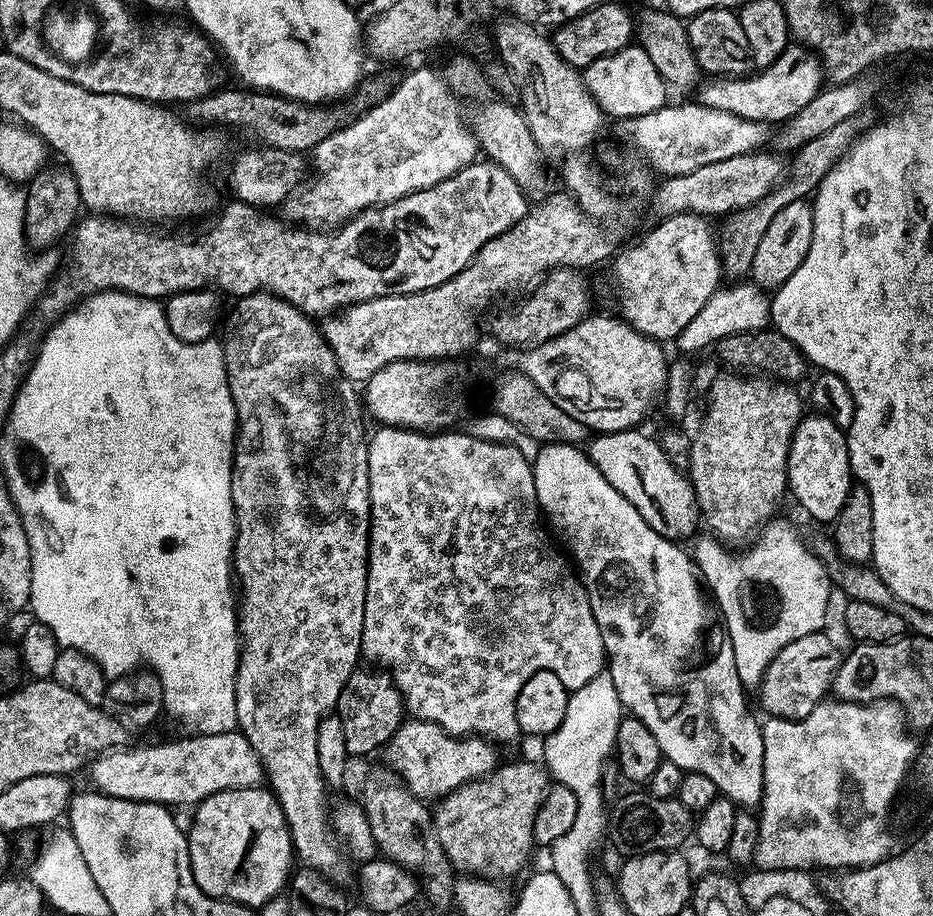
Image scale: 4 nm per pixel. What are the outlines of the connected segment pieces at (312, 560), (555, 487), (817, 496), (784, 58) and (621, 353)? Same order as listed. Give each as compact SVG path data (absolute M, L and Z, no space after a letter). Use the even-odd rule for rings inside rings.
M255 292L249 296L241 296L235 301L236 309L232 312L232 317L228 320L228 337L223 337L224 345L224 365L228 371L228 385L230 386L230 394L234 398L234 406L236 407L236 453L232 455L232 501L234 502L234 510L236 511L236 545L232 551L232 567L234 569L235 579L238 581L239 600L238 600L238 619L240 622L240 664L236 668L236 722L238 731L249 740L249 745L257 752L258 758L261 760L261 766L264 768L264 775L267 783L270 785L270 791L276 797L276 801L282 806L282 814L288 823L290 830L290 838L297 859L307 868L318 869L329 880L337 885L345 885L348 878L348 864L345 851L338 841L338 837L333 829L333 821L330 819L330 811L328 812L328 792L329 789L322 778L322 770L318 770L318 726L323 716L329 715L335 709L342 686L346 686L346 682L350 678L350 674L357 671L358 665L361 663L362 653L362 626L364 625L364 615L366 614L366 582L368 581L368 525L372 515L372 503L368 497L368 440L366 432L364 436L364 420L365 415L362 413L362 400L354 389L353 381L345 378L340 372L338 362L334 358L334 354L330 350L330 346L324 340L323 331L314 325L313 317L308 313L300 311L290 302L286 302L282 298L273 296L270 292Z
M544 444L538 458L531 461L531 466L534 474L536 501L540 504L541 513L546 517L547 523L548 520L552 523L552 528L556 531L557 536L555 539L566 549L580 581L584 583L586 594L590 598L590 610L594 610L594 622L598 622L598 630L602 634L602 642L604 643L606 672L614 682L614 690L618 690L621 705L631 715L637 716L646 726L646 730L650 730L650 734L654 734L654 742L658 742L660 755L663 759L674 762L674 766L678 766L684 773L706 774L706 778L714 781L719 795L730 798L741 809L755 809L764 793L764 747L760 733L762 724L759 719L756 721L752 717L752 712L748 709L748 700L744 697L746 689L738 678L738 666L734 666L734 650L728 637L728 631L724 629L723 623L718 622L717 613L702 587L702 580L698 575L693 557L687 551L684 553L677 541L668 540L662 534L655 532L646 522L646 518L642 518L642 514L638 514L638 510L634 510L632 503L626 498L622 498L622 494L618 494L618 490L614 490L614 486L610 486L610 482L606 482L602 470L598 470L598 466L594 466L587 451L581 450L577 445Z
M819 414L805 415L798 422L790 442L788 455L788 492L800 503L800 508L808 516L821 520L825 526L831 525L838 518L842 506L846 506L846 498L854 486L852 467L848 461L848 438L845 429L838 427L830 418Z
M792 42L782 50L782 54L778 54L778 58L774 58L770 66L755 74L712 78L709 79L709 84L701 83L698 88L698 100L707 108L726 110L726 114L738 114L738 118L783 122L810 103L821 91L825 80L820 57L811 48L806 48L799 42Z
M589 315L587 318L566 330L552 340L521 351L519 371L554 402L562 406L570 418L578 418L589 430L596 434L605 432L627 432L635 429L636 424L652 408L652 403L661 399L667 382L669 357L664 357L661 341L652 340L634 330L623 319L612 316Z

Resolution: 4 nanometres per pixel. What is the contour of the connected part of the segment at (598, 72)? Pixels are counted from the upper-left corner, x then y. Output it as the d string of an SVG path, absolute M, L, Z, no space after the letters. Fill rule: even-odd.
M629 46L590 62L582 69L582 75L586 90L590 90L600 111L608 118L617 116L620 122L657 112L670 100L670 89L664 83L662 74L658 74L654 62L650 62L650 54L646 54L646 50L639 46Z

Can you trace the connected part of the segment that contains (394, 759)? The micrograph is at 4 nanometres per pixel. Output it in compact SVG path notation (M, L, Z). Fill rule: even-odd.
M415 718L405 719L382 748L387 767L423 802L439 801L458 786L493 772L498 766L496 751L497 745L483 736L452 736L434 722Z

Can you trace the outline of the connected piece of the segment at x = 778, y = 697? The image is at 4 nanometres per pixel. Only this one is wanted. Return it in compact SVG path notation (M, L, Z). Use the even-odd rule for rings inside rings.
M821 630L806 634L806 638L798 638L798 642L790 642L790 646L782 646L782 650L774 654L774 662L766 666L758 689L760 704L768 711L769 717L781 716L784 720L801 720L829 695L842 652L836 649L835 642L826 633L827 631Z

